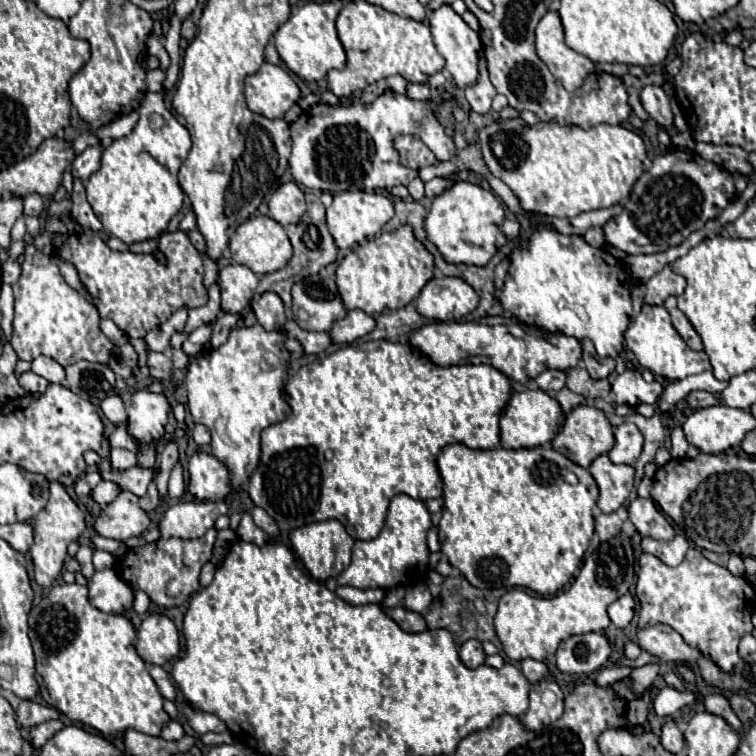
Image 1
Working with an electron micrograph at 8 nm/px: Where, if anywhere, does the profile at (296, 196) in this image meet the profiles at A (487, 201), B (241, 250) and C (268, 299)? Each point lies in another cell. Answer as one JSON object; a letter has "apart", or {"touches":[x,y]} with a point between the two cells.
{"A":"apart","B":{"touches":[274,219]},"C":"apart"}

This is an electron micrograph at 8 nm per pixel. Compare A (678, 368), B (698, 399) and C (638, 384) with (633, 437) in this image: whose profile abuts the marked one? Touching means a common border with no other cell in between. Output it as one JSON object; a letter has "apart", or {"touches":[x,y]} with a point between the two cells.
{"A":"apart","B":"apart","C":"apart"}

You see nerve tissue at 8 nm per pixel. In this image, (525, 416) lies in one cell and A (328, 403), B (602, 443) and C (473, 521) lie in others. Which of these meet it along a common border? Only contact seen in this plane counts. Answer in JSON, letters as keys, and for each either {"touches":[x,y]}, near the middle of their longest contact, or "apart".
{"A":{"touches":[500,415]},"B":{"touches":[559,429]},"C":{"touches":[523,447]}}

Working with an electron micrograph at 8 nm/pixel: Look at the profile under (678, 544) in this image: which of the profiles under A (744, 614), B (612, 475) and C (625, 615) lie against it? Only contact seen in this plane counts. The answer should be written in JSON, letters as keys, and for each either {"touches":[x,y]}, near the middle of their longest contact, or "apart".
{"A":{"touches":[665,562]},"B":"apart","C":"apart"}

